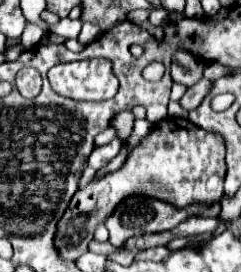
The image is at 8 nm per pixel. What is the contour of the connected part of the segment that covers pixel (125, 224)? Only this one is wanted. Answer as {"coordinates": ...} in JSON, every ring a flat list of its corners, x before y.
{"coordinates":[[131,198,119,204,111,218,107,218,105,226,109,230,109,242,113,246,121,246,127,238,131,236,141,236,147,232,165,232,175,228,179,222,183,222,187,216,219,216,219,204,213,204,211,208,173,208,171,204,163,204,157,200,147,200,147,198]]}

